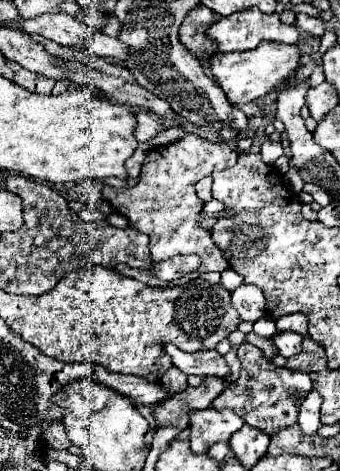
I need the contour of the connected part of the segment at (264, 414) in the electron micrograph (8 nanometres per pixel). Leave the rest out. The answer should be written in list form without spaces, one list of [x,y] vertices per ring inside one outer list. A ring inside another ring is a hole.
[[[241,344],[237,350],[237,356],[241,360],[241,376],[235,384],[229,384],[215,400],[213,400],[213,408],[229,408],[233,412],[237,412],[237,416],[241,416],[249,426],[259,428],[261,432],[273,436],[275,432],[293,426],[297,422],[297,400],[289,398],[289,388],[299,386],[299,400],[305,398],[309,394],[309,390],[313,388],[311,378],[305,372],[295,372],[289,368],[279,368],[275,366],[271,360],[267,360],[263,356],[263,352],[259,348],[255,348],[253,344]]]

